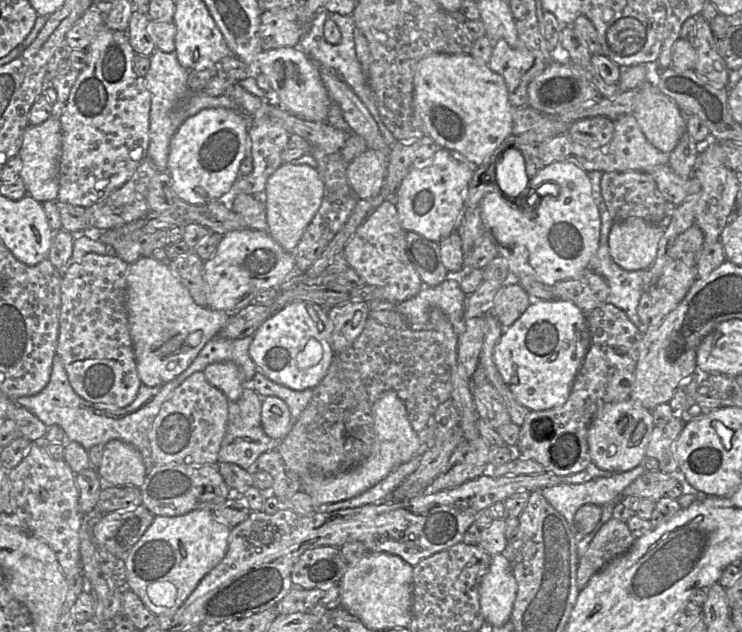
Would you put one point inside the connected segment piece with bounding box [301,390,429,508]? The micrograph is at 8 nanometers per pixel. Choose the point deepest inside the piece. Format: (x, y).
(396, 443)

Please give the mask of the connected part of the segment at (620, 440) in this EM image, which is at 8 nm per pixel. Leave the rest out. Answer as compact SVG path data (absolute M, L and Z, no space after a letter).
M630 398L603 406L588 429L587 439L592 463L610 472L627 472L634 469L646 456L653 429L651 411Z

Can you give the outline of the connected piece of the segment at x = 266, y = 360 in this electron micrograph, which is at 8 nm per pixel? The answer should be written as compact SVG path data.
M294 301L268 317L257 329L249 355L270 380L293 390L314 389L326 376L334 356L333 323L319 304Z

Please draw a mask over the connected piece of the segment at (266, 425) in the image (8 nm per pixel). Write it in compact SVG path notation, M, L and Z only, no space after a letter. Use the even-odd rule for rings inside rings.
M276 396L263 397L261 424L269 437L283 440L293 426L288 405Z

